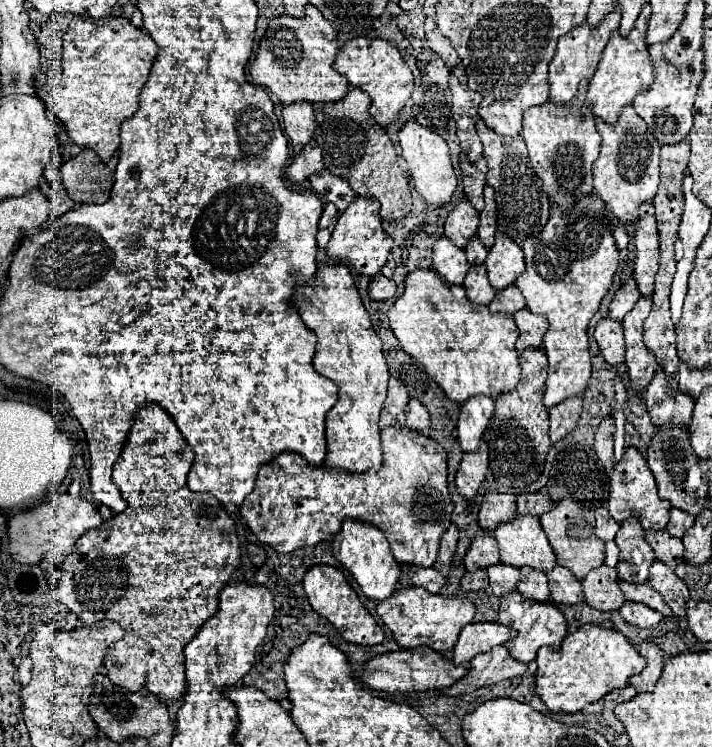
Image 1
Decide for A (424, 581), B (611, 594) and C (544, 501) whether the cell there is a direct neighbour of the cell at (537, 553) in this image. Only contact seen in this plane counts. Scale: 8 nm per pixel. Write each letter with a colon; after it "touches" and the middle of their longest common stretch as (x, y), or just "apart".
A: apart
B: apart
C: touches (529, 515)

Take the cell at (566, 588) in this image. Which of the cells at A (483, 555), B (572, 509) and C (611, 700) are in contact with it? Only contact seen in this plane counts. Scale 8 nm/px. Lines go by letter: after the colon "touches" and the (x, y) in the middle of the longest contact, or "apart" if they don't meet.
A: apart
B: touches (570, 571)
C: apart

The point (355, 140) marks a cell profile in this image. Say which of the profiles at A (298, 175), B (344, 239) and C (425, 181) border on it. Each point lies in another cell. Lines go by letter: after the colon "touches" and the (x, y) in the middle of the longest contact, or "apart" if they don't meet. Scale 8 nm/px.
A: touches (321, 152)
B: touches (374, 199)
C: touches (403, 164)

